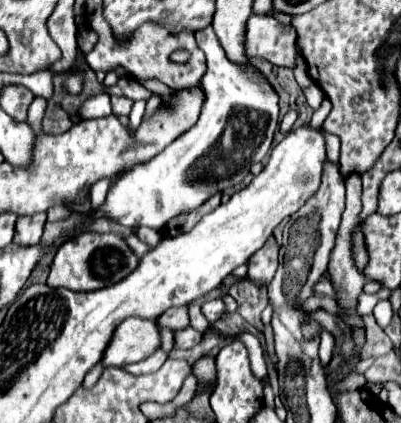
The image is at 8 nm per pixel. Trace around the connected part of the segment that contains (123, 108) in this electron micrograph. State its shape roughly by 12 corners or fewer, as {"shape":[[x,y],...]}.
{"shape":[[112,96],[116,116],[128,116],[132,100]]}

